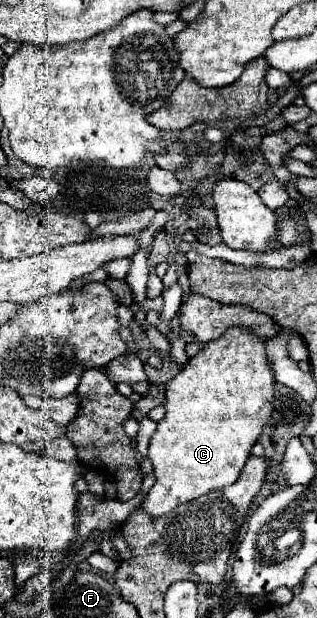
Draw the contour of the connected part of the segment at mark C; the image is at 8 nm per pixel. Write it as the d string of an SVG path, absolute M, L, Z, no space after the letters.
M233 327L227 337L205 343L189 363L165 385L165 417L149 441L155 485L141 509L159 519L177 505L235 483L251 455L251 447L269 421L273 405L273 371L265 357L265 341Z

